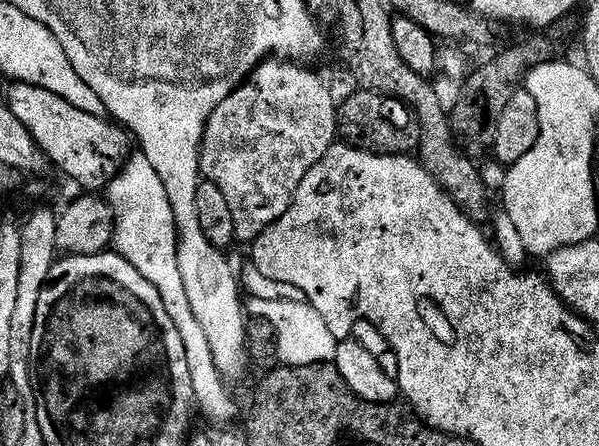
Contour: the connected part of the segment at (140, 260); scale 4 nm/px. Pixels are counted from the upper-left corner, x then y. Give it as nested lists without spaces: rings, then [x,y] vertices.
[[[134,153],[126,162],[124,170],[109,185],[107,201],[117,215],[115,250],[126,258],[138,272],[161,293],[167,316],[175,320],[179,336],[183,336],[183,348],[187,348],[187,368],[191,368],[191,388],[195,406],[213,422],[225,422],[237,412],[237,406],[229,399],[226,379],[222,378],[211,354],[211,343],[199,324],[199,316],[191,310],[191,300],[187,298],[187,287],[183,284],[183,272],[179,270],[177,255],[177,225],[175,212],[171,212],[171,200],[163,189],[159,172],[147,161],[147,156]]]

